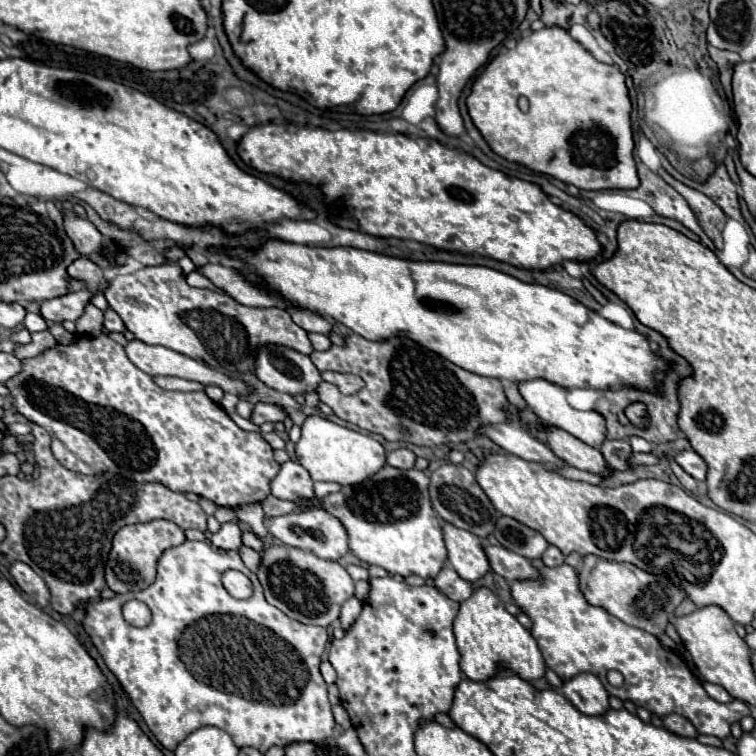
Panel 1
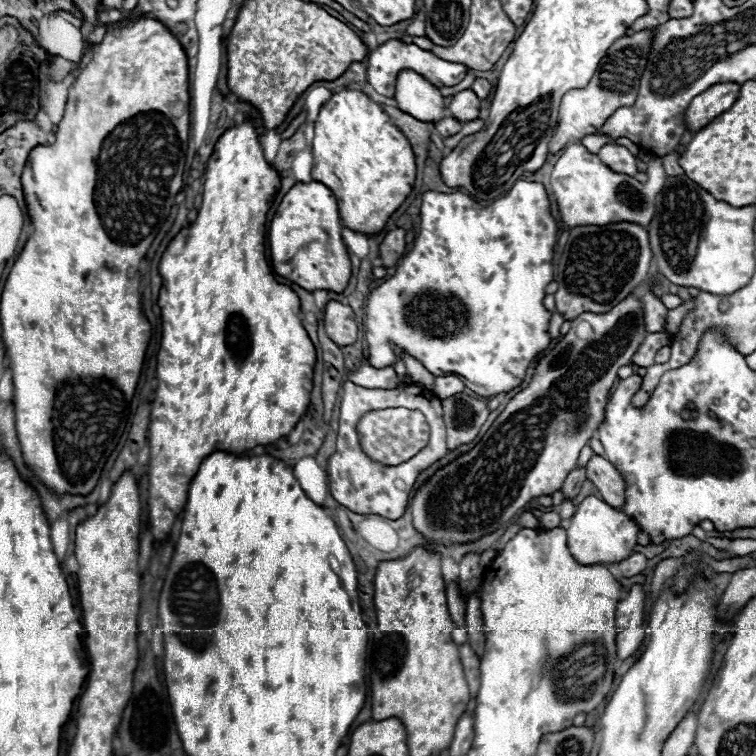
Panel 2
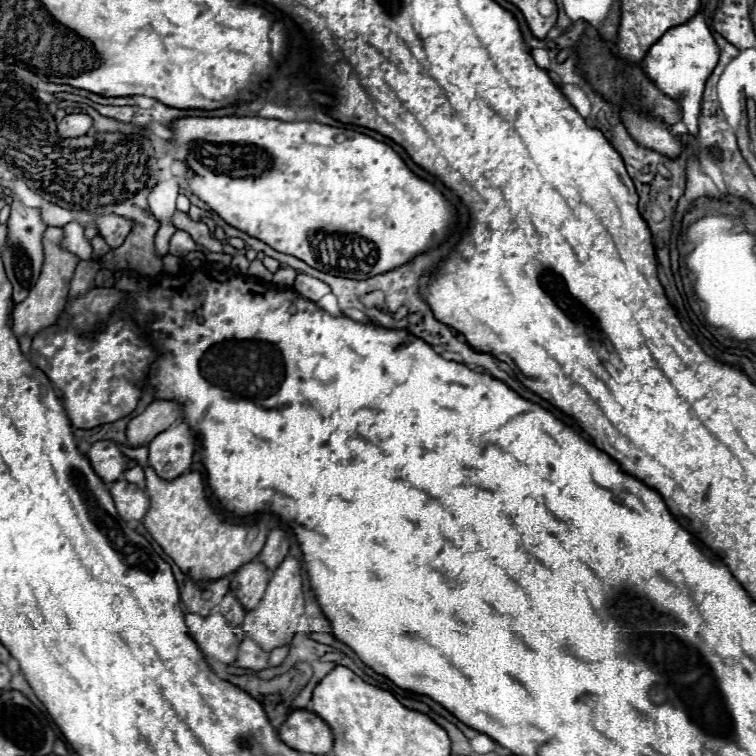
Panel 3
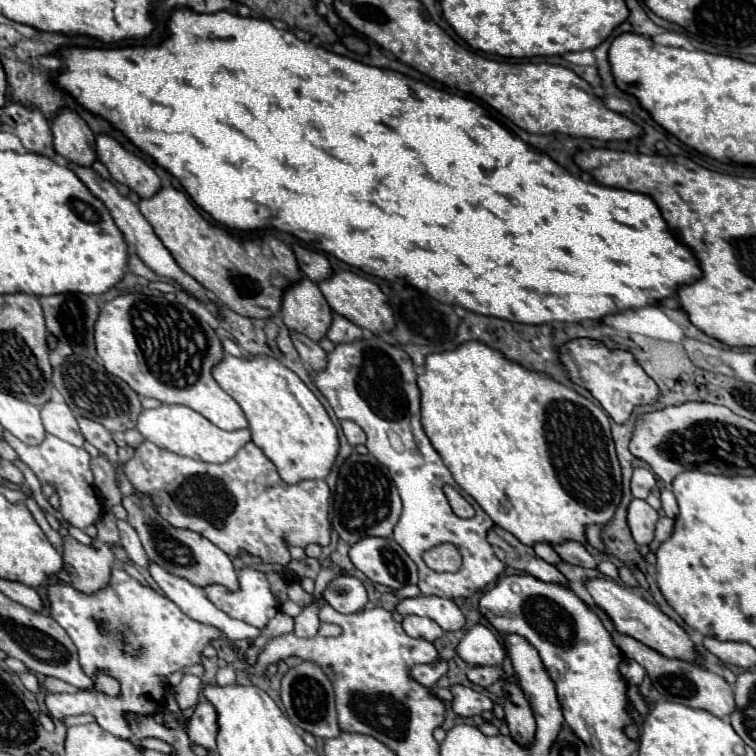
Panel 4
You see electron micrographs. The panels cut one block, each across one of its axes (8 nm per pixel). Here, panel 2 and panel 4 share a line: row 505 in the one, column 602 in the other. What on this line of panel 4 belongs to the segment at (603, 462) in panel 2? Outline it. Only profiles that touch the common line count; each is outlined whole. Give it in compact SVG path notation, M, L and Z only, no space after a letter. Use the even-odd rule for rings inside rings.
M592 604L592 610L598 614L598 618L602 620L604 628L612 634L612 640L614 644L632 660L636 660L640 666L644 666L644 670L648 672L648 676L652 678L652 684L654 688L662 694L662 698L670 700L670 702L678 702L678 704L686 704L690 708L700 708L700 710L706 710L718 718L726 718L730 716L734 710L736 710L736 702L734 702L734 694L732 694L732 688L730 684L718 676L718 674L712 674L710 670L706 670L702 664L690 664L690 662L682 662L682 660L672 660L672 658L666 658L662 654L658 654L656 650L648 648L646 644L634 640L632 636L626 636L626 634L620 634L616 628L614 628L614 622L612 618L602 610L598 608L596 604Z

